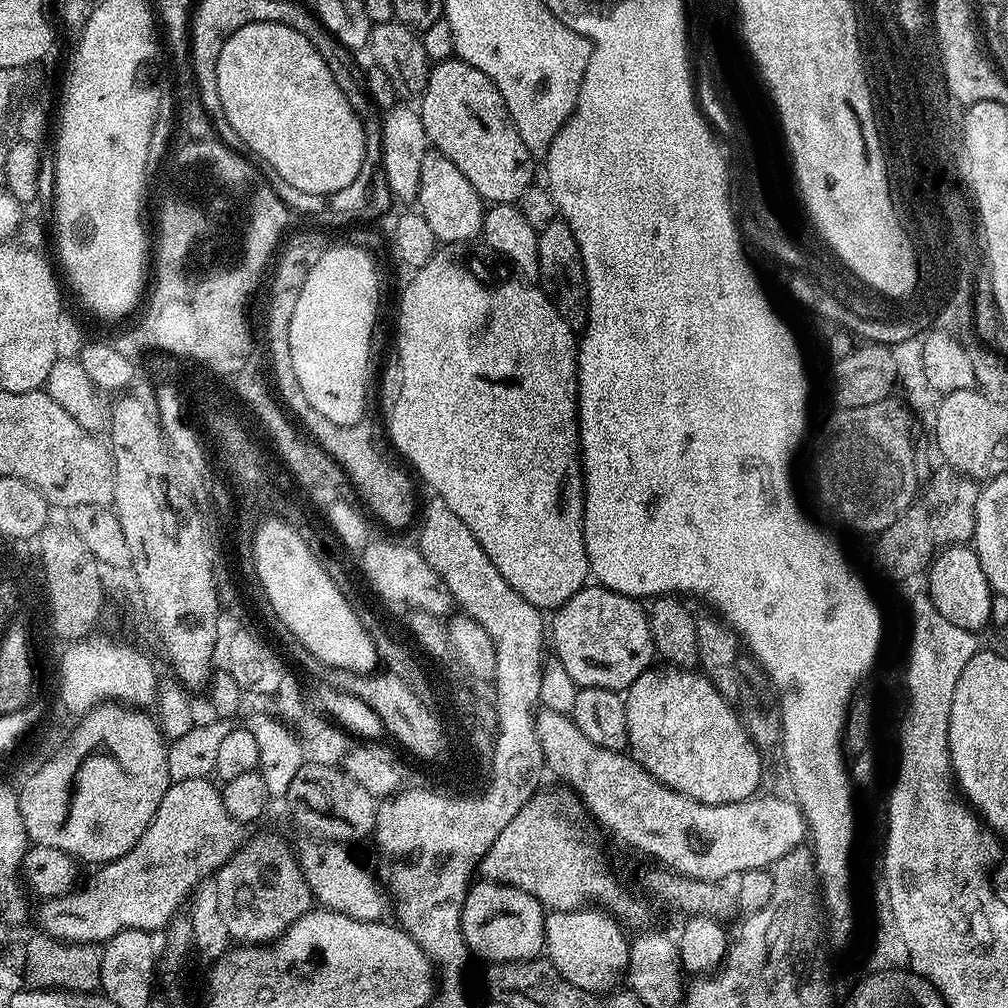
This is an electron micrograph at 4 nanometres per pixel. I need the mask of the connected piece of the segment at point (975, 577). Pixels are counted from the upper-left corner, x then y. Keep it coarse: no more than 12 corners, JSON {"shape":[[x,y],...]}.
{"shape":[[945,546],[927,565],[928,600],[980,630],[994,593],[975,551]]}

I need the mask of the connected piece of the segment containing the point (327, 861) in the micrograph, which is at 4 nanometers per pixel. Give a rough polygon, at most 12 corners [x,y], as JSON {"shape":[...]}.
{"shape":[[331,838],[295,845],[317,905],[380,920],[385,889]]}

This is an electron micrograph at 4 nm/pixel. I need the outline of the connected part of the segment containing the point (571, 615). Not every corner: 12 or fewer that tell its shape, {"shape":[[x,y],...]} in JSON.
{"shape":[[603,586],[555,609],[576,686],[627,690],[654,660],[645,605]]}

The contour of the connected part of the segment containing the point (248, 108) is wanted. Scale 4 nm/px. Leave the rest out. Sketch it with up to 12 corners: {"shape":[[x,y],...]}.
{"shape":[[234,30],[217,86],[243,147],[310,197],[357,178],[365,121],[324,56]]}

